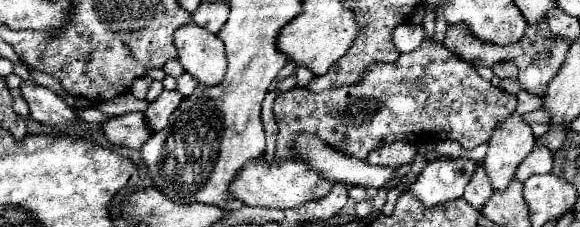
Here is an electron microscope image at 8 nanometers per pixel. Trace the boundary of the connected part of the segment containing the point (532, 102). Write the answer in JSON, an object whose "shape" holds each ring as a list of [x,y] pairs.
{"shape":[[[522,89],[516,97],[518,97],[518,107],[516,107],[518,113],[528,113],[528,111],[540,109],[540,107],[544,105],[544,99],[540,99],[540,97],[536,97],[536,95],[530,95],[530,93],[526,93],[524,89]]]}

